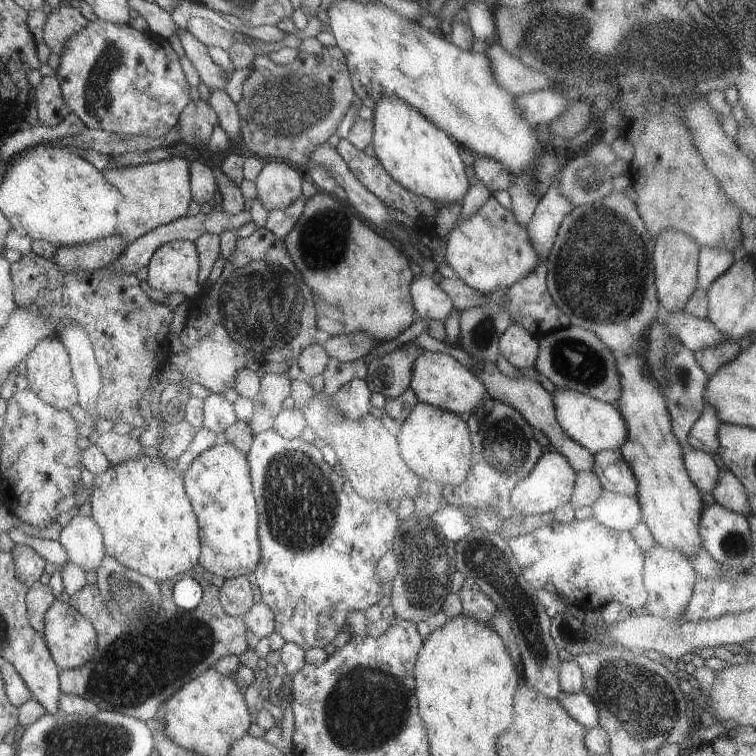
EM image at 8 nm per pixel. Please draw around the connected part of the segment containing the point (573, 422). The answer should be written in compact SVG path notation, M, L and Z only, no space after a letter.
M566 388L556 389L552 395L556 400L557 419L561 427L570 438L581 443L591 453L604 449L616 450L625 444L629 437L628 423L618 406Z

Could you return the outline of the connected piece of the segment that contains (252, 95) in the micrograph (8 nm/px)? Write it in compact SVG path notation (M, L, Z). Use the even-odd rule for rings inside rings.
M338 45L324 47L322 54L301 52L292 64L278 66L278 62L265 55L258 55L252 62L252 72L243 82L243 94L238 102L244 146L250 150L252 142L270 142L278 144L284 136L284 142L298 152L290 152L284 160L290 160L292 165L308 167L308 158L312 157L318 146L325 144L328 138L334 138L338 130L342 130L342 122L346 122L346 114L350 114L350 106L358 103L360 98L354 90L349 65ZM286 112L286 124L284 124ZM302 122L302 124L300 124ZM300 138L300 146L298 146Z

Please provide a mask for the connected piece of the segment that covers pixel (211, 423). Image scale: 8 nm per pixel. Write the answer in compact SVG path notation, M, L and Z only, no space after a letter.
M212 393L203 400L203 426L215 433L224 433L238 417L234 403L228 401L222 393Z

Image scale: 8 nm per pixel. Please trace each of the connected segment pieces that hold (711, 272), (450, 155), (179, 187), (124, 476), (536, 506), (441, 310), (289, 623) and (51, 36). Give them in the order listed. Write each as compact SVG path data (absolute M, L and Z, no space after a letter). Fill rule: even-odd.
M702 246L701 261L698 262L698 286L700 291L707 291L718 276L724 274L732 264L734 256L730 251Z
M384 96L376 101L373 115L375 156L398 184L412 194L444 205L463 200L471 184L466 178L466 166L460 158L458 146L450 140L448 131L442 130L437 123L398 96Z
M171 156L169 159L155 163L132 167L108 166L104 169L104 175L110 184L118 188L121 197L117 204L116 234L129 243L133 243L137 238L160 225L183 217L192 202L190 196L192 165L184 158Z
M140 456L118 465L111 465L106 472L94 477L90 492L92 518L100 526L106 555L113 556L126 568L152 578L162 584L193 571L201 556L201 529L192 506L189 493L172 468L168 468L160 456Z
M548 449L546 456L534 465L532 472L524 480L518 482L512 494L514 508L528 515L540 515L545 512L554 512L558 506L568 503L573 498L577 484L577 470L569 459L555 449Z
M422 276L414 282L414 306L422 320L444 321L455 309L452 300L438 281L438 277Z
M273 428L254 435L252 446L247 452L250 466L252 467L252 479L254 494L257 494L258 506L261 511L261 541L262 562L254 569L256 574L256 585L260 589L261 602L267 604L275 614L275 632L278 632L285 642L294 642L304 651L311 648L323 648L332 642L336 634L346 629L346 618L354 610L366 610L377 604L384 598L384 582L377 575L377 564L392 548L392 540L398 530L398 516L392 512L386 504L358 498L353 483L346 476L338 476L330 464L324 462L322 452L316 448L314 443L308 443L301 436L292 440L282 438Z
M61 4L47 15L42 40L51 48L51 52L62 55L65 45L74 34L79 33L88 24L88 20L70 4Z

